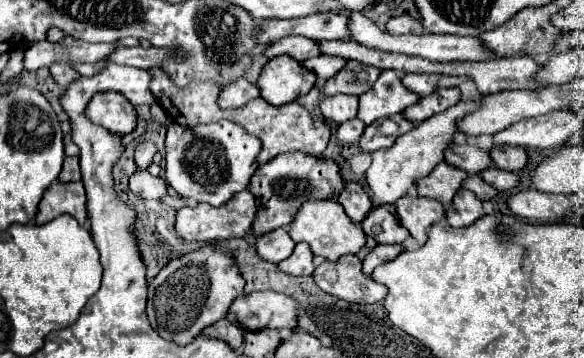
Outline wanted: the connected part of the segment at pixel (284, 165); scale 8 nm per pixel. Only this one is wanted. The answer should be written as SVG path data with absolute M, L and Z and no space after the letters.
M284 152L270 162L262 164L250 180L250 192L254 192L256 200L260 200L258 214L250 234L264 234L276 228L288 226L306 200L326 200L336 198L344 188L344 178L340 174L340 166L334 160L310 156L304 152Z

